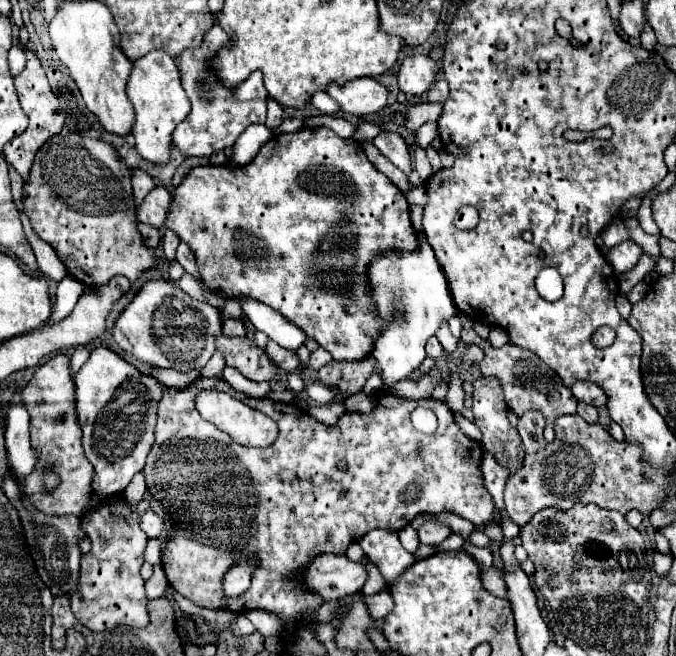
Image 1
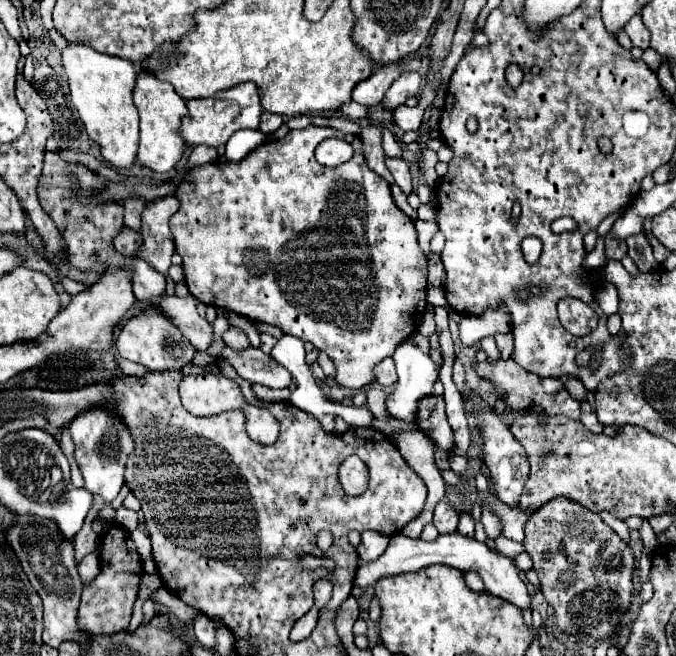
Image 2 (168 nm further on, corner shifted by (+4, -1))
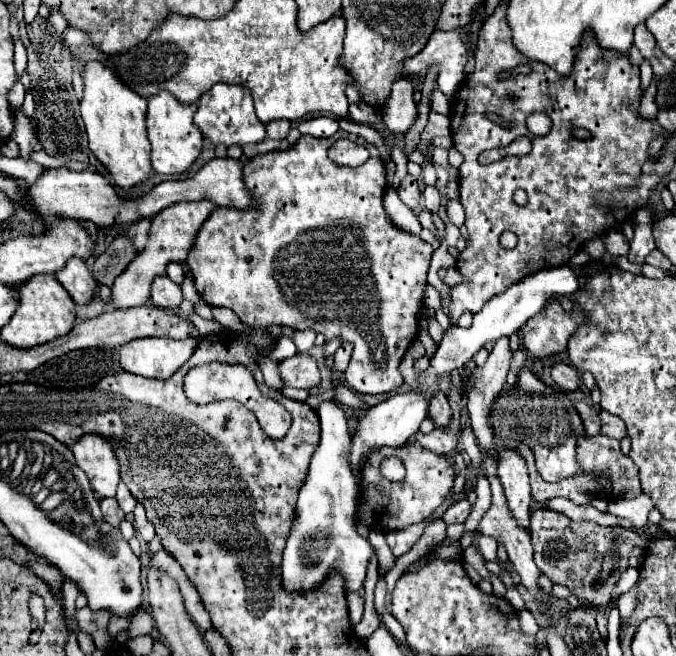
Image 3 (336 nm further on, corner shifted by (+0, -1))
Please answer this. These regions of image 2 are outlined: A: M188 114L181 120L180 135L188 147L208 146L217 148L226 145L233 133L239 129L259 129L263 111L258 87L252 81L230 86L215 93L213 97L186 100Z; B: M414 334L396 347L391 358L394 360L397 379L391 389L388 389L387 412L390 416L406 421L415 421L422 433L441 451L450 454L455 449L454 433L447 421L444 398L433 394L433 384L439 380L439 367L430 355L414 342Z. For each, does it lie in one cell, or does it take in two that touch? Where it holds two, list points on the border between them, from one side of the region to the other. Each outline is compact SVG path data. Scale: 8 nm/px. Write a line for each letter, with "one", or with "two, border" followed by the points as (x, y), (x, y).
A: one
B: two, border (433, 394), (423, 397), (418, 402), (414, 420)

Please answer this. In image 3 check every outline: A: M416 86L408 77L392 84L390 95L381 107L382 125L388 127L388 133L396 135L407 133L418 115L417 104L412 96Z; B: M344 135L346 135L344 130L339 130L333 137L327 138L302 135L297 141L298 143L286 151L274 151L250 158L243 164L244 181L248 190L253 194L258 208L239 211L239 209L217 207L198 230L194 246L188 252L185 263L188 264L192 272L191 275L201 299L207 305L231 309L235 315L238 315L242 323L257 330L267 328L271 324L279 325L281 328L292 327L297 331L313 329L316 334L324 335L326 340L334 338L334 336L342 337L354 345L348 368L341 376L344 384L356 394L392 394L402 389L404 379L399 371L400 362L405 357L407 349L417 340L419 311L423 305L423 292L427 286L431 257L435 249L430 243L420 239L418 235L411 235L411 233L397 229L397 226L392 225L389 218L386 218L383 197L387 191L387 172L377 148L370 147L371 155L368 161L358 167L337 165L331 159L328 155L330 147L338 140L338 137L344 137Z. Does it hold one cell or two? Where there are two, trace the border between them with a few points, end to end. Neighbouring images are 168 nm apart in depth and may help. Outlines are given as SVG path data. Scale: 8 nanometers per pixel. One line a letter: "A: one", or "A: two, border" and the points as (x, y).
A: one
B: one

